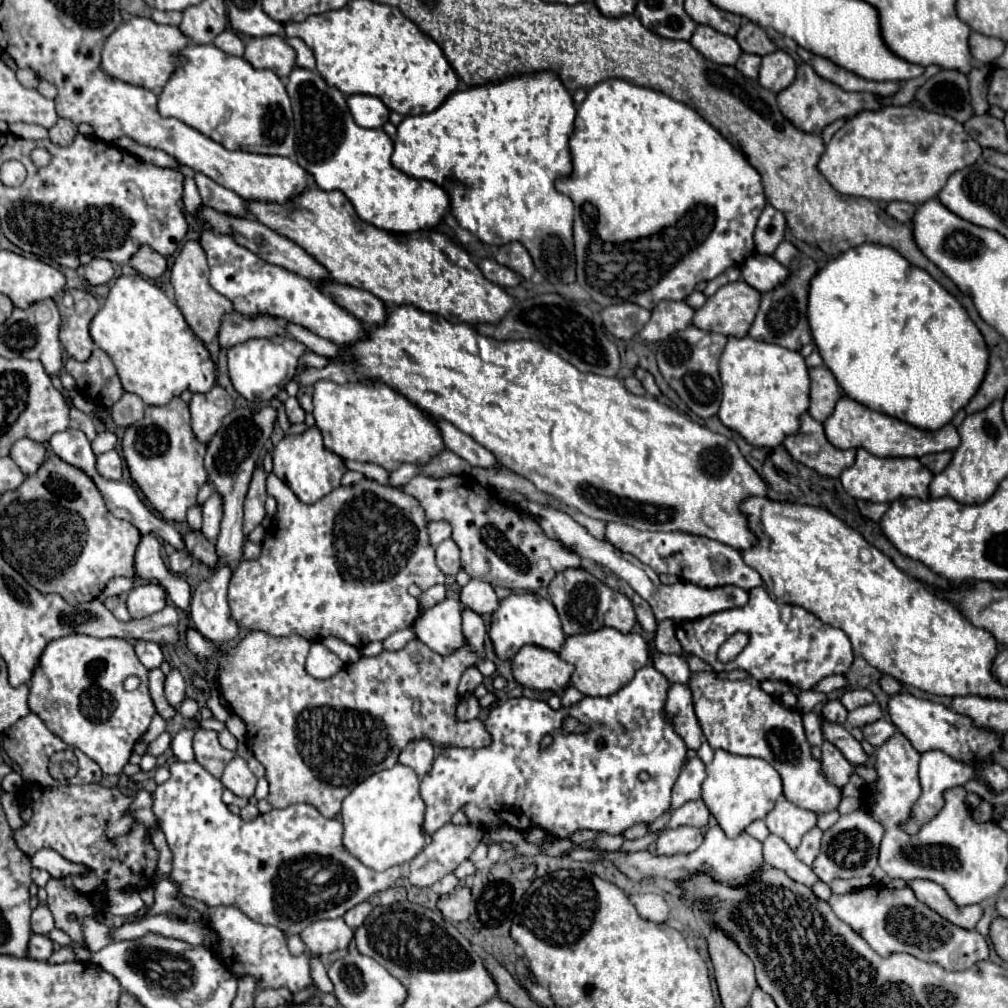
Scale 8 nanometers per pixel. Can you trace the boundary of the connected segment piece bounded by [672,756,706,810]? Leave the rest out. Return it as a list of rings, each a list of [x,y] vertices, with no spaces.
[[[696,756],[688,762],[688,766],[680,772],[674,788],[672,788],[672,810],[680,808],[688,800],[698,800],[700,798],[700,786],[702,780],[706,778],[704,764]]]

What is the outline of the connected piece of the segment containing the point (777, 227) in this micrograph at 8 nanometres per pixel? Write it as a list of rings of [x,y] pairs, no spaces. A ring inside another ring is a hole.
[[[766,204],[762,210],[756,230],[754,230],[754,244],[756,252],[772,256],[778,244],[784,240],[784,230],[786,230],[786,220],[780,210],[776,210],[772,204]]]

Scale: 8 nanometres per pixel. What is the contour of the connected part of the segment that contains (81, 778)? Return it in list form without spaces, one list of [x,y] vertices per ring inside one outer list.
[[[72,748],[76,758],[78,758],[78,772],[76,776],[70,780],[70,784],[90,784],[90,782],[100,782],[102,772],[98,768],[98,764],[94,764],[84,752],[78,752],[78,748]]]

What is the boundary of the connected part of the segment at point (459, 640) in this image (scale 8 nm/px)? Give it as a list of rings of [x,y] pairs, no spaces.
[[[444,600],[436,604],[432,610],[424,612],[414,622],[414,632],[420,642],[424,642],[430,650],[446,656],[454,650],[466,646],[466,638],[460,628],[460,602]]]

